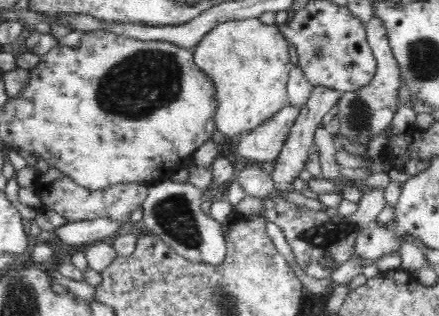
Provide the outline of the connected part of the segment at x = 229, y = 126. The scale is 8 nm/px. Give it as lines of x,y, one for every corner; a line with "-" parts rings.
233,17
219,21
204,32
192,53
194,63
215,81
221,103
215,124
225,137
261,124
289,103
286,91
291,68
288,41
278,24
265,24
259,17

